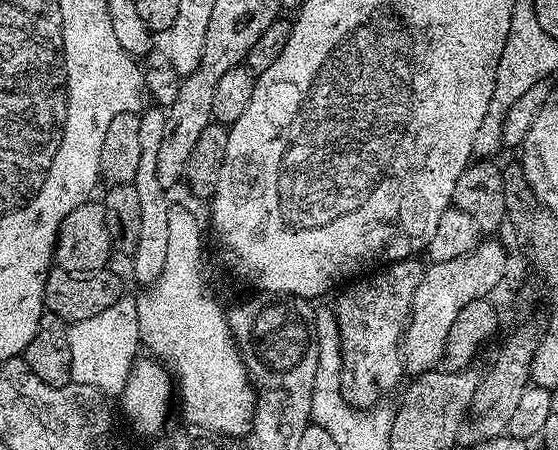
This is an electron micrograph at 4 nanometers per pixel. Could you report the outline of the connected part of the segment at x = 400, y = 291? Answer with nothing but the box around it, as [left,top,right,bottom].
[333,257,425,407]

